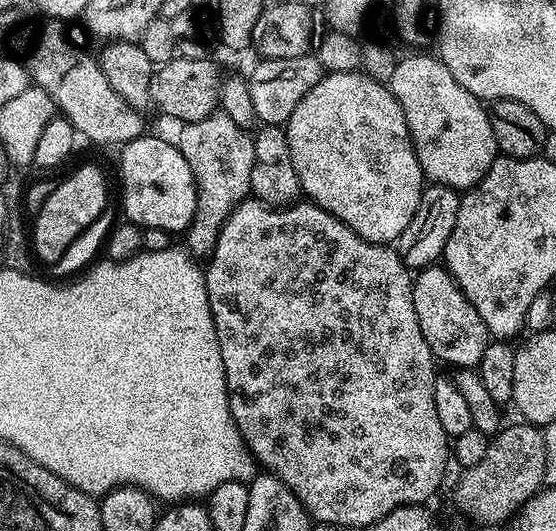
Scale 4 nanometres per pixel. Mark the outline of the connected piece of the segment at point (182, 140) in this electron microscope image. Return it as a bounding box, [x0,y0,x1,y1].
[177,111,255,259]

